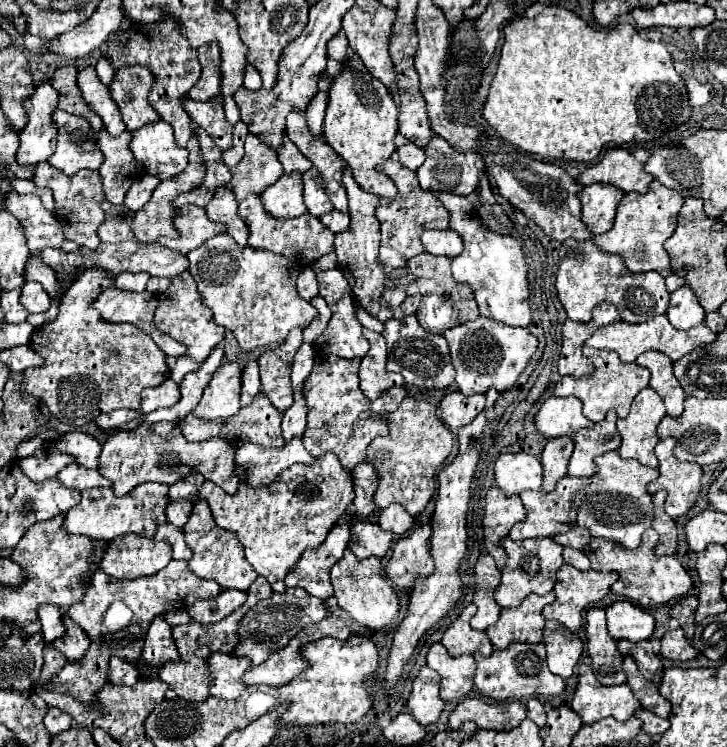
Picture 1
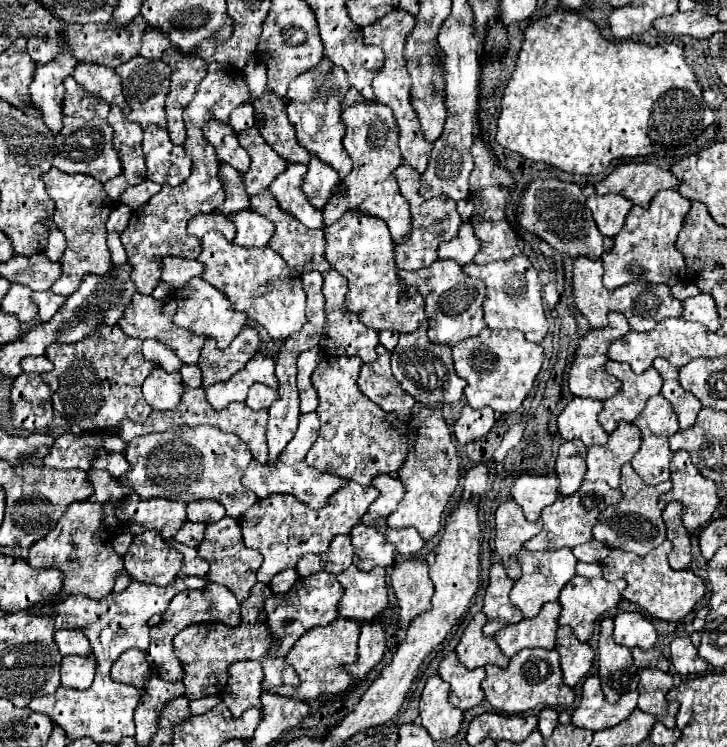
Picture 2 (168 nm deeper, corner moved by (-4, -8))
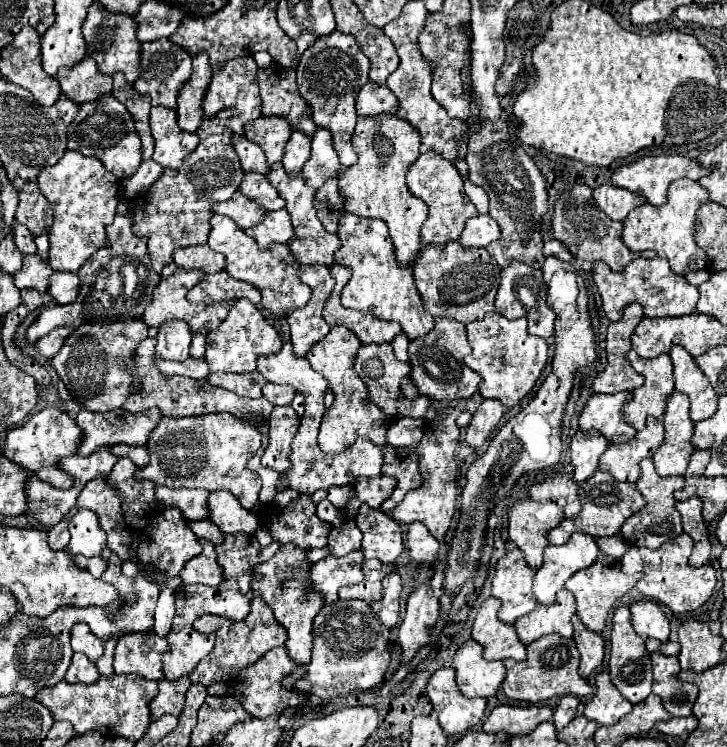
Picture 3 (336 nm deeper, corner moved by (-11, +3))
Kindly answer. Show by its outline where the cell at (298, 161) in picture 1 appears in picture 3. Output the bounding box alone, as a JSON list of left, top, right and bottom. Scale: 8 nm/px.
[258,63,316,135]

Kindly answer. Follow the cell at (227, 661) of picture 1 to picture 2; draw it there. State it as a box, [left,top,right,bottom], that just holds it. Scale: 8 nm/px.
[221,660,263,718]

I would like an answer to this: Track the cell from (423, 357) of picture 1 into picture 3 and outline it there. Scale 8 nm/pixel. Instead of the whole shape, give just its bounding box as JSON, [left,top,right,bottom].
[410,319,482,401]

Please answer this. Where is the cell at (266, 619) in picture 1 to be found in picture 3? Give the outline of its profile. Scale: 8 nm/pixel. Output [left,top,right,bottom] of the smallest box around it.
[312,549,364,605]

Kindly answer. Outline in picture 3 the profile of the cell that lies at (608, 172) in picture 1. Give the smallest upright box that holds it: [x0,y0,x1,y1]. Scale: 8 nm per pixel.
[612,155,704,205]

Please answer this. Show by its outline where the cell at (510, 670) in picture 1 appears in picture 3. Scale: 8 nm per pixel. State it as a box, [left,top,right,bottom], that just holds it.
[502,633,592,703]

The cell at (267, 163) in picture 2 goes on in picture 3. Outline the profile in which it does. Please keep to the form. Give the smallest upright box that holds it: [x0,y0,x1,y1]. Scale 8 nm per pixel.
[244,117,292,163]

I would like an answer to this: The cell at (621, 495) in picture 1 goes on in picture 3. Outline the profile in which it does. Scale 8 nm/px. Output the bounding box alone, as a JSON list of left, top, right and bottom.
[620,459,684,549]

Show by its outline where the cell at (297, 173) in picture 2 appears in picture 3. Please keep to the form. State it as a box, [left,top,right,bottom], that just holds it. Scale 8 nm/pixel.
[282,129,310,175]

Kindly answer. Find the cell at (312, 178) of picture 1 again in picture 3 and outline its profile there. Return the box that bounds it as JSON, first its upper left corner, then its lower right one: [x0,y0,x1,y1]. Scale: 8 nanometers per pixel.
[302,127,340,189]

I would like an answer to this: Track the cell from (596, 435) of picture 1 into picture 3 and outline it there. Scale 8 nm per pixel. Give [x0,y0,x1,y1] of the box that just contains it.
[600,417,664,483]

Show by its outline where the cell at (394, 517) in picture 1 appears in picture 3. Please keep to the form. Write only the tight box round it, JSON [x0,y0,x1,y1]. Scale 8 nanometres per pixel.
[408,523,440,563]

